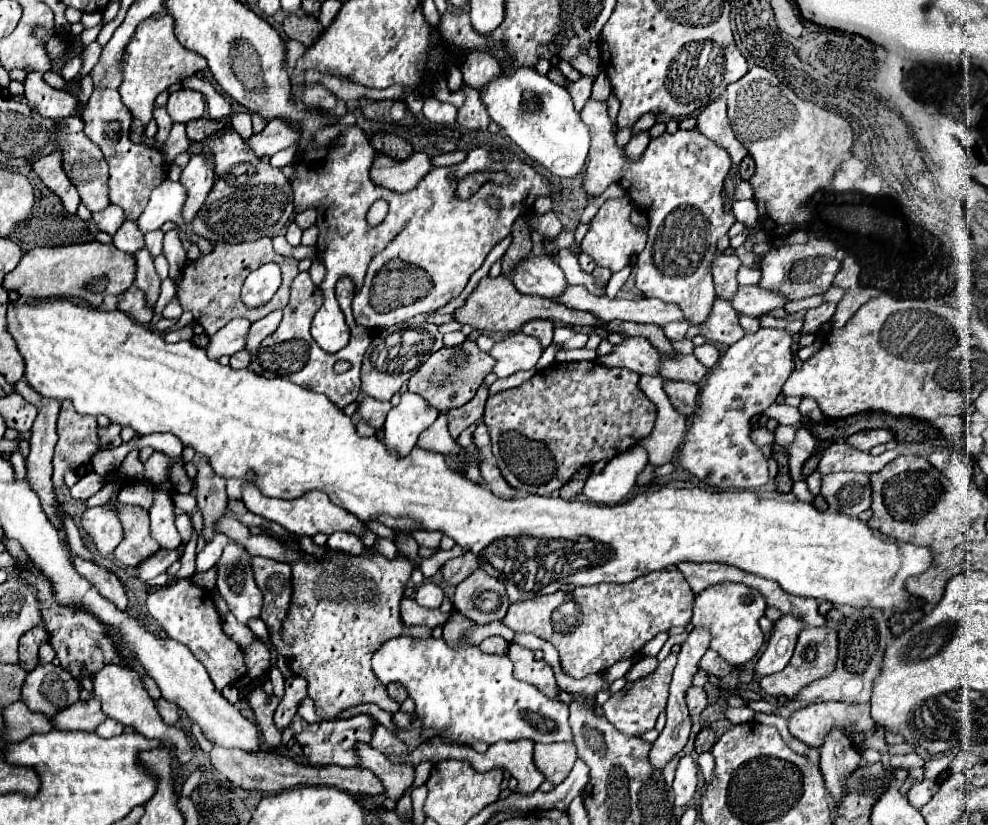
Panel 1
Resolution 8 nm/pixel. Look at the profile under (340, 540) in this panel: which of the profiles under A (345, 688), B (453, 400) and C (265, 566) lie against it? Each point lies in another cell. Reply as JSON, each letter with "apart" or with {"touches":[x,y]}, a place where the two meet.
{"A":{"touches":[345,552]},"B":"apart","C":"apart"}

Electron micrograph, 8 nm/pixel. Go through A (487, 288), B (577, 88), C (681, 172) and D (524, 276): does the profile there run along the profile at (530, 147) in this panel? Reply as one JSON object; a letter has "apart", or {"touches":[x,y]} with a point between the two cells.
{"A":"apart","B":{"touches":[571,99]},"C":{"touches":[589,143]},"D":"apart"}

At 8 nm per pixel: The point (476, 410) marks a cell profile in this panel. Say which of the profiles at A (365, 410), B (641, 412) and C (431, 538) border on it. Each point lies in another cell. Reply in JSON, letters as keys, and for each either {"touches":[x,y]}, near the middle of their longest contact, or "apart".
{"A":"apart","B":{"touches":[484,407]},"C":"apart"}

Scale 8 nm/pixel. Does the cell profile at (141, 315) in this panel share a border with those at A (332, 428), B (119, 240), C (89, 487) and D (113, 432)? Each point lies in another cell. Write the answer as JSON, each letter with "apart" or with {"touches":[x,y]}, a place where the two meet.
{"A":{"touches":[130,317]},"B":"apart","C":"apart","D":"apart"}

